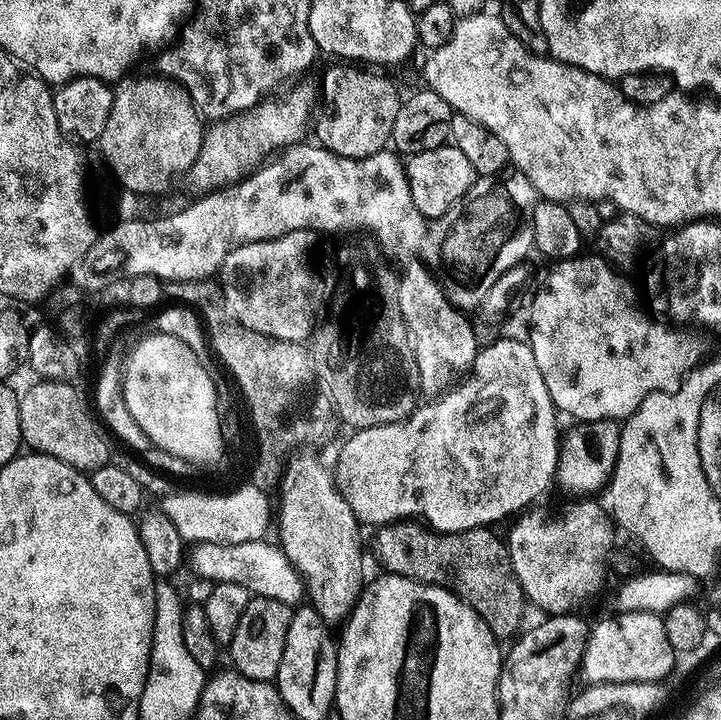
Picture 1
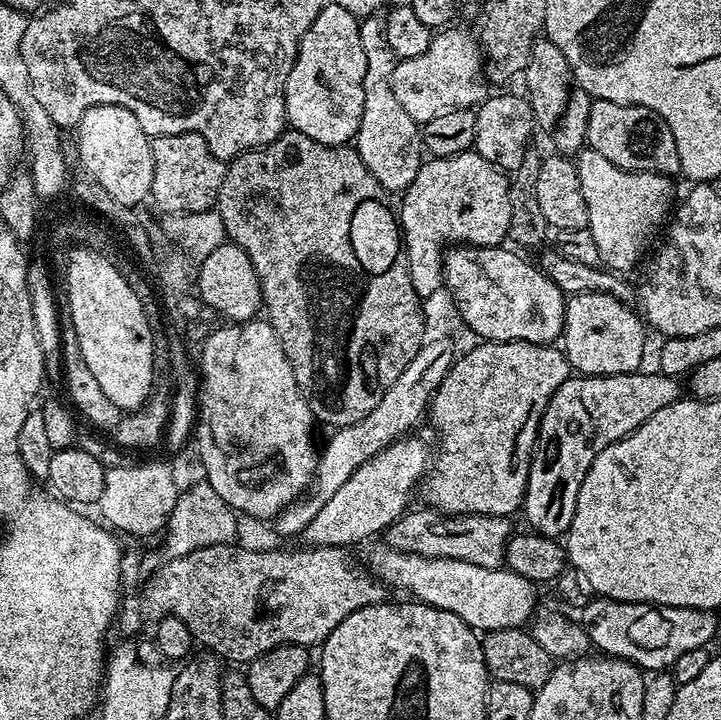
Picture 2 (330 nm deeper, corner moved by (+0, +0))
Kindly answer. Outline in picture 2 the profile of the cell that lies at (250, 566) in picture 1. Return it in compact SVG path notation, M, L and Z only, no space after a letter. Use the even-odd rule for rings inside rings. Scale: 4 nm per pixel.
M380 542L366 559L366 567L389 589L401 588L404 592L413 592L419 603L458 614L462 622L481 633L524 628L538 608L537 585L509 572L504 566L483 568L461 560L403 552L401 548L389 548L387 543Z

